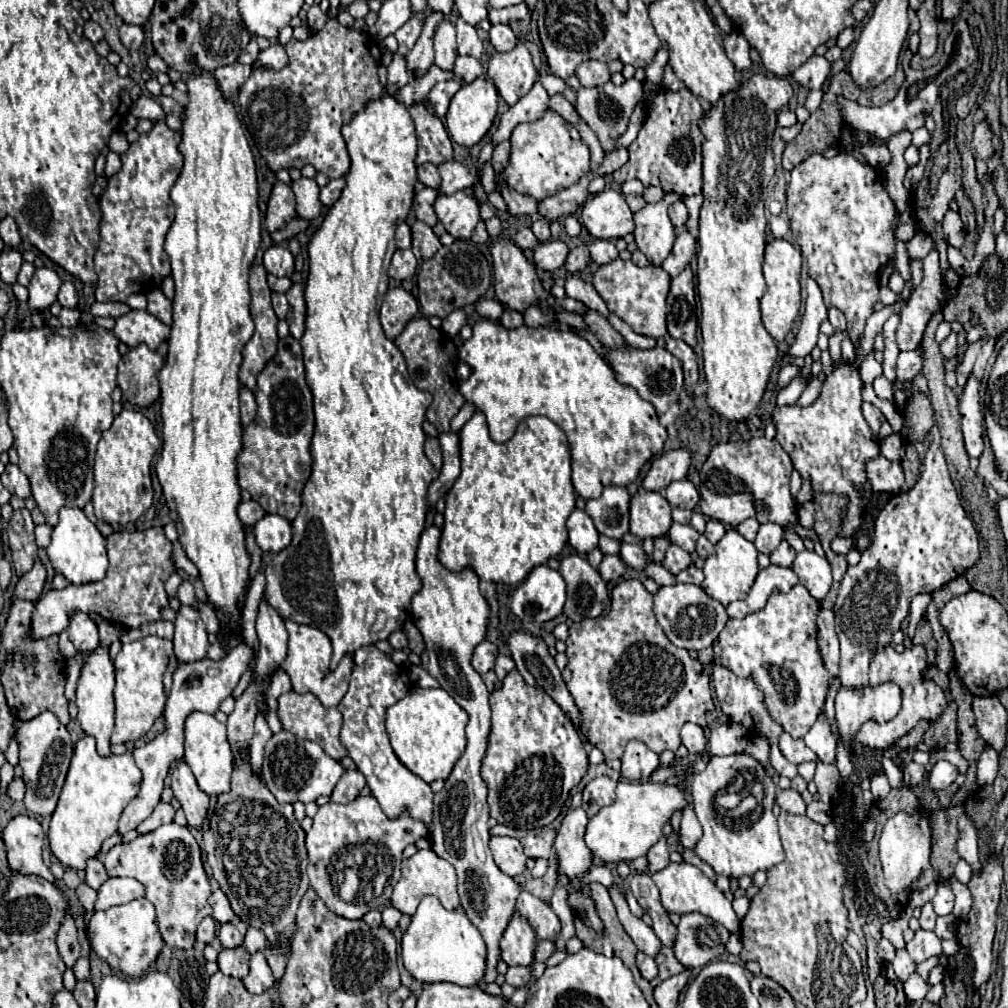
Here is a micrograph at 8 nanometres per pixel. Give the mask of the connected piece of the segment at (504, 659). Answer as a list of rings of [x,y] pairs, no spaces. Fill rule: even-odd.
[[[499,655],[499,657],[495,659],[495,669],[493,669],[493,671],[497,673],[499,679],[505,679],[505,675],[507,675],[511,669],[515,669],[515,663],[513,663],[511,657],[507,657],[507,655]]]

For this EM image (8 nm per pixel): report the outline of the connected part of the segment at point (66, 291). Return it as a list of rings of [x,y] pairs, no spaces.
[[[65,281],[63,285],[61,285],[61,291],[59,291],[59,303],[63,305],[63,307],[77,307],[77,301],[79,301],[79,297],[77,297],[77,289],[75,289],[75,285],[71,283],[71,281]]]

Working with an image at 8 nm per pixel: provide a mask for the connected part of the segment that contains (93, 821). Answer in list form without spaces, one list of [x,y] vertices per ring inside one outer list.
[[[85,735],[75,743],[69,773],[49,825],[49,845],[63,867],[85,869],[85,861],[95,857],[101,843],[117,831],[119,815],[129,801],[137,797],[139,785],[141,769],[135,765],[133,753],[101,757],[91,735]]]

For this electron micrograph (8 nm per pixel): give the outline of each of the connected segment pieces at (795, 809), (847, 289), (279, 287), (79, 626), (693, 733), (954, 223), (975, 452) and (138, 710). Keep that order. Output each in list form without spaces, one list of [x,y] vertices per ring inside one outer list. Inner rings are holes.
[[[783,789],[783,791],[779,791],[779,795],[775,797],[775,803],[783,811],[787,811],[787,813],[793,813],[793,815],[805,813],[805,801],[801,799],[799,791],[795,791],[795,789]]]
[[[811,155],[791,171],[787,185],[787,215],[795,241],[799,243],[803,257],[807,257],[809,275],[817,281],[825,305],[837,307],[845,313],[849,337],[855,345],[863,333],[865,321],[871,317],[873,307],[879,301],[879,273],[885,263],[895,257],[897,247],[897,237],[893,231],[897,209],[881,179],[881,171],[859,163],[851,155],[835,155],[831,159],[825,159],[823,155]]]
[[[269,275],[267,281],[269,281],[271,291],[275,291],[275,293],[279,293],[279,291],[287,293],[289,287],[291,287],[291,279],[287,279],[287,277],[275,277],[275,275]]]
[[[75,611],[73,615],[69,615],[67,633],[77,651],[93,651],[99,645],[97,625],[89,619],[87,613]]]
[[[685,723],[681,729],[681,739],[683,739],[683,745],[689,749],[691,755],[699,755],[707,749],[707,739],[705,739],[705,733],[699,725]]]
[[[947,211],[945,219],[943,219],[943,233],[945,233],[945,241],[951,247],[961,247],[963,245],[963,237],[965,237],[965,225],[959,217],[959,213],[955,211]]]
[[[969,377],[959,397],[959,413],[967,455],[979,459],[983,453],[983,411],[979,401],[979,381],[973,377]]]
[[[143,637],[133,643],[125,643],[115,657],[115,729],[111,743],[137,741],[145,735],[155,719],[163,713],[165,693],[163,693],[163,673],[171,657],[171,641],[159,637]]]

